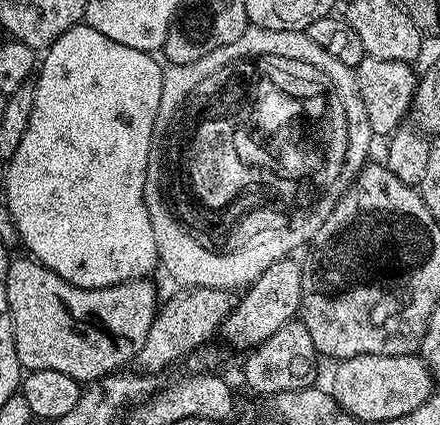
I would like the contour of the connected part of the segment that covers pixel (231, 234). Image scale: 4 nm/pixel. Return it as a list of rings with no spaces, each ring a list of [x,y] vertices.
[[[250,25],[244,30],[242,37],[238,37],[238,41],[230,41],[230,45],[214,49],[214,53],[198,61],[165,66],[162,101],[158,105],[158,117],[148,158],[149,169],[146,173],[144,200],[150,213],[150,225],[154,228],[154,241],[158,245],[159,266],[162,271],[164,267],[165,273],[174,282],[180,283],[176,285],[181,288],[213,287],[230,292],[235,292],[236,287],[247,289],[258,277],[262,277],[262,273],[266,273],[266,269],[270,269],[270,265],[274,265],[274,261],[291,256],[296,253],[292,251],[298,250],[300,246],[303,248],[316,236],[320,228],[319,222],[304,224],[301,220],[301,217],[313,216],[316,210],[314,191],[311,187],[304,195],[296,195],[292,203],[276,203],[276,195],[284,195],[284,191],[264,191],[264,187],[276,187],[276,183],[252,183],[252,187],[260,187],[260,191],[244,191],[244,187],[248,187],[248,183],[244,183],[244,175],[191,175],[184,171],[185,162],[194,157],[204,163],[220,165],[218,157],[224,152],[224,145],[220,143],[220,139],[222,135],[235,135],[234,127],[228,127],[230,103],[234,104],[234,91],[244,91],[242,77],[238,75],[238,71],[224,67],[237,60],[248,61],[262,55],[290,57],[290,61],[306,61],[308,67],[322,69],[322,73],[326,73],[326,77],[334,81],[334,91],[346,113],[347,146],[342,152],[342,165],[345,171],[349,176],[355,177],[369,162],[368,150],[372,147],[374,136],[370,129],[370,117],[366,117],[366,105],[362,105],[362,93],[358,93],[355,67],[342,65],[338,57],[326,53],[326,49],[310,41],[308,34],[303,31],[279,31]]]

